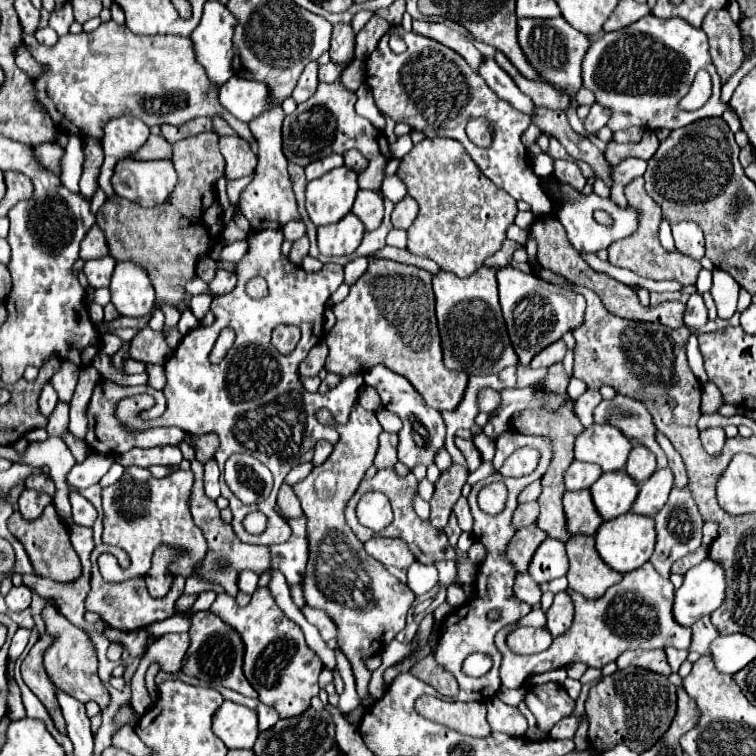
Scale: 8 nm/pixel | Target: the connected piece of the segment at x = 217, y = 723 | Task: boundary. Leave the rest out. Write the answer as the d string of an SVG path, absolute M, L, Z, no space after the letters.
M225 700L213 716L213 732L227 748L253 748L259 736L255 710Z

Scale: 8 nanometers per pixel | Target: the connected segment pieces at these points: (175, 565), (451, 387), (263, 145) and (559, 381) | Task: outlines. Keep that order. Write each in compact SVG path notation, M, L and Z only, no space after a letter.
M129 466L125 470L125 474L121 476L121 480L117 480L113 486L103 488L101 498L103 498L103 544L111 544L111 546L119 546L123 548L129 556L131 556L131 566L127 568L131 578L137 576L145 576L151 568L151 558L157 546L167 544L173 546L177 550L181 550L181 556L177 556L171 564L169 564L169 572L173 576L191 576L193 568L205 558L207 552L207 542L203 538L203 532L193 524L191 520L191 512L189 512L189 494L193 488L193 472L191 470L179 470L173 476L167 478L153 478L149 470L143 470L139 466Z
M371 258L367 272L351 286L349 296L333 308L337 322L325 336L329 346L325 370L349 376L365 374L371 366L383 364L405 376L431 408L455 410L463 400L469 376L451 372L443 364L431 278L421 268Z
M277 106L249 122L249 128L259 144L259 164L257 164L253 182L241 194L239 208L241 208L243 216L251 222L253 230L267 230L267 228L277 230L277 228L283 228L287 222L299 218L297 200L295 200L295 194L291 188L291 178L287 174L287 158L281 152L281 122L283 122L283 118L285 118L285 114L283 114L281 106Z
M553 364L549 368L549 374L547 374L545 382L543 382L543 388L553 390L553 392L559 392L559 394L565 394L567 384L569 384L569 376L565 374L563 364Z

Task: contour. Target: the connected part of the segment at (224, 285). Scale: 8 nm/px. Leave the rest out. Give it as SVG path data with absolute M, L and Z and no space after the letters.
M217 270L215 280L209 284L217 294L225 294L235 286L235 274L229 270Z

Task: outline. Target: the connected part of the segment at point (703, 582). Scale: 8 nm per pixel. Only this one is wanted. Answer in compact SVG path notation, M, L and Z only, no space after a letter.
M705 558L701 564L693 566L683 580L683 586L675 592L675 606L673 606L673 614L675 620L681 626L693 626L701 616L709 616L711 612L715 612L721 604L723 604L723 596L725 596L725 572L723 566L711 558Z

